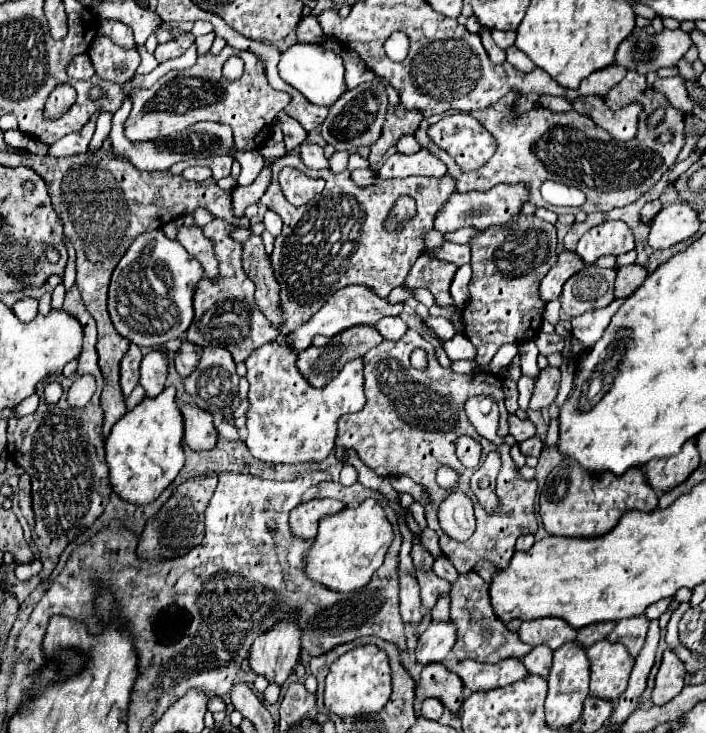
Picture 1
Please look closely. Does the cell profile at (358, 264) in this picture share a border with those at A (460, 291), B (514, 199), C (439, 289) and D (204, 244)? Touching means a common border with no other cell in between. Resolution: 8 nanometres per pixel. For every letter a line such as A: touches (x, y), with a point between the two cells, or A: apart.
A: apart
B: touches (442, 209)
C: touches (410, 268)
D: apart

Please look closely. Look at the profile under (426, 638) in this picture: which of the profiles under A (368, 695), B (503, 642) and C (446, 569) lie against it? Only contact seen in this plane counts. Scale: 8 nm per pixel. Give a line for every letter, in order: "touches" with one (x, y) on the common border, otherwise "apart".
A: apart
B: touches (456, 633)
C: apart

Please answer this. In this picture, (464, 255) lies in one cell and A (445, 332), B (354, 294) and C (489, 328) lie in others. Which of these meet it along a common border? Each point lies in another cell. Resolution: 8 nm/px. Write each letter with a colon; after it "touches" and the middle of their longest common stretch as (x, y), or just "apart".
A: apart
B: apart
C: touches (470, 252)

